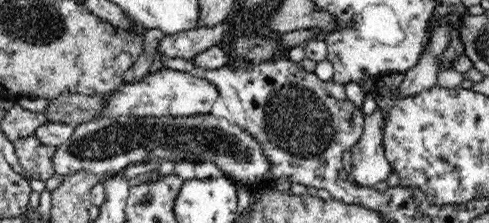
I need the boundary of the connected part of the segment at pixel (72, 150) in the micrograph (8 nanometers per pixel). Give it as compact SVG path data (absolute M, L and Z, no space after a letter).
M202 114L195 116L116 116L102 117L93 121L75 125L76 131L70 139L57 148L53 156L54 174L66 176L74 172L92 173L101 175L116 175L122 172L130 164L142 164L148 158L162 158L163 161L170 160L178 162L180 160L190 160L190 162L214 162L225 174L230 174L232 178L240 182L256 182L270 176L270 161L262 150L256 137L252 137L238 125L230 123L222 117Z

